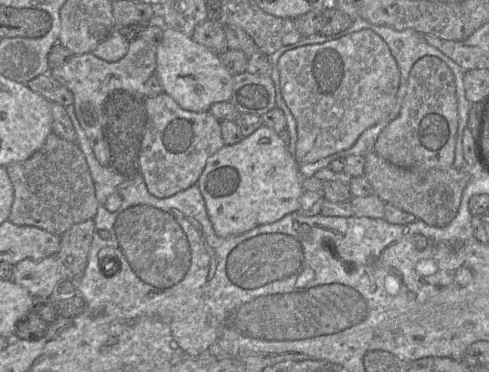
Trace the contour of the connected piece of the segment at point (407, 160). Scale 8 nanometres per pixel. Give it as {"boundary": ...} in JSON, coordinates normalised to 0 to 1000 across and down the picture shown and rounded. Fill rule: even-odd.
{"boundary":[[[867,151],[845,175],[816,309],[775,360],[765,406],[808,446],[847,460],[926,449],[937,344],[928,204],[890,151]]]}

